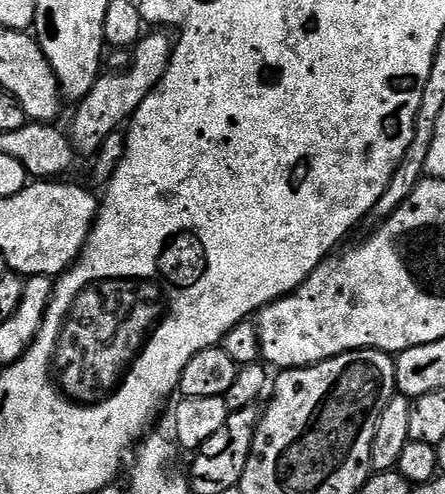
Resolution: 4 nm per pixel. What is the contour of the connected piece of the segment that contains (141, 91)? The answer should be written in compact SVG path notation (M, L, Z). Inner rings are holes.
M147 33L135 44L129 69L100 74L93 89L89 89L89 93L85 93L85 97L78 100L76 107L79 108L75 111L75 124L72 125L71 131L69 130L69 138L75 144L75 150L80 156L98 155L109 136L130 120L141 105L141 101L149 97L149 93L166 73L172 50L173 43L170 38L167 40L163 35Z

